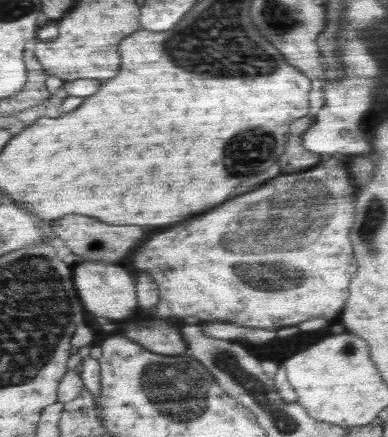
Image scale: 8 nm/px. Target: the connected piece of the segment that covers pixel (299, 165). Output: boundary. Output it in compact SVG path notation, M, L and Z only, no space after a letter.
M293 129L287 135L285 151L280 155L277 162L277 164L280 164L281 175L306 171L324 160L324 157L320 154L314 154L314 152L304 150L302 136L300 134L302 134L302 130Z

